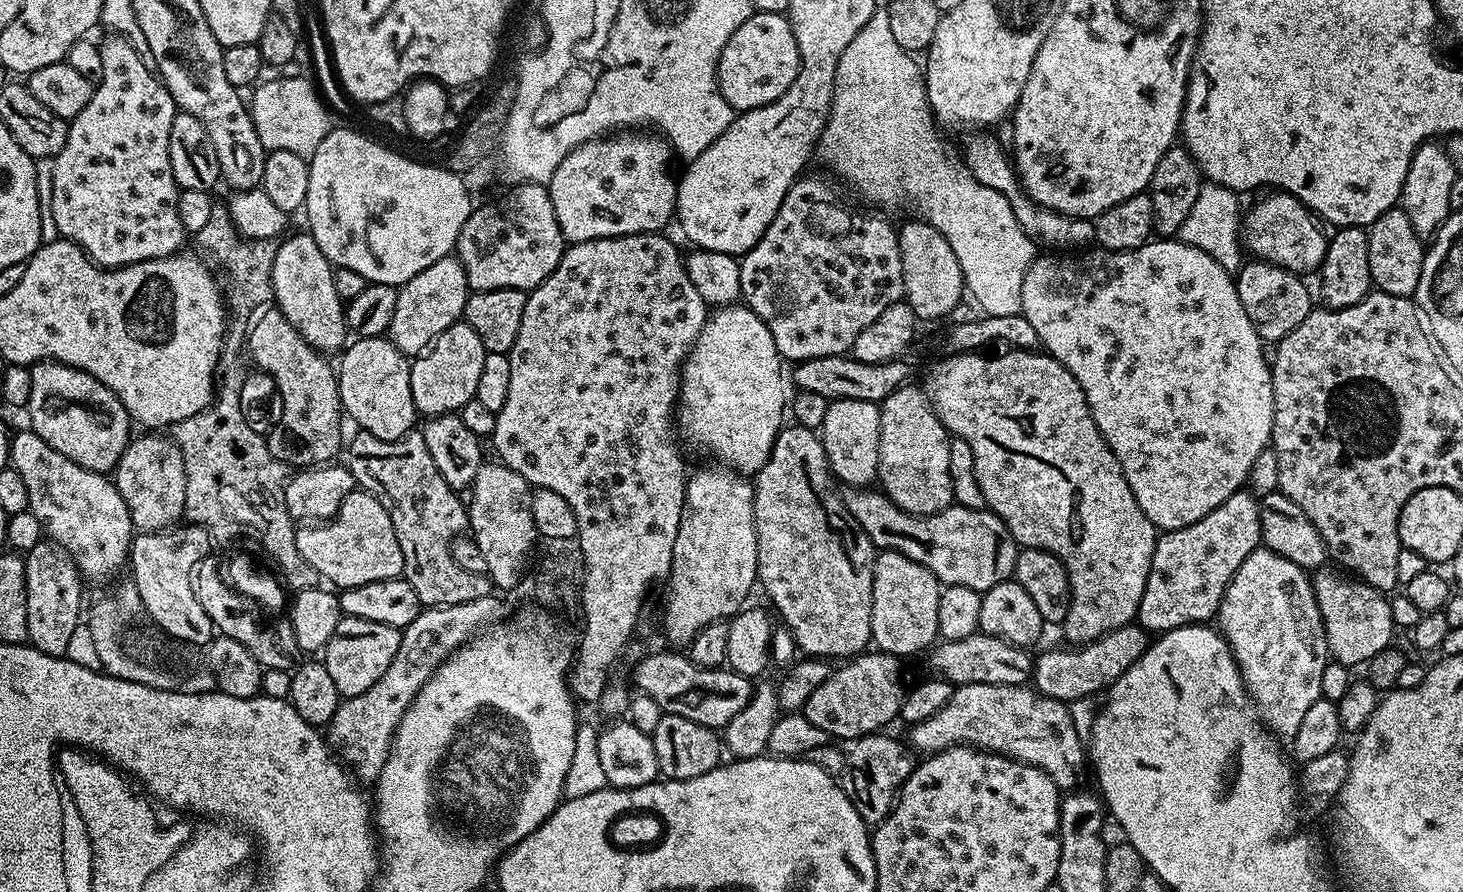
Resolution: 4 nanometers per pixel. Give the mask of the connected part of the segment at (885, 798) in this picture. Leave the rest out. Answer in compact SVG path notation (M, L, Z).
M888 734L861 736L859 740L851 741L846 752L846 788L856 803L858 814L869 826L880 824L892 813L899 790L914 767L913 749L905 741L904 745L902 741L884 735Z

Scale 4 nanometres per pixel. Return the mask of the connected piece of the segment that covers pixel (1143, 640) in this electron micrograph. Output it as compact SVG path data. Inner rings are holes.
M1133 622L1115 628L1113 632L1107 632L1102 638L1089 644L1052 648L1049 652L1035 657L1031 683L1043 696L1055 700L1084 700L1087 696L1100 691L1103 693L1116 684L1118 678L1122 678L1122 674L1126 674L1126 670L1130 670L1130 666L1134 666L1134 662L1142 658L1149 643L1149 633L1145 632L1139 623Z

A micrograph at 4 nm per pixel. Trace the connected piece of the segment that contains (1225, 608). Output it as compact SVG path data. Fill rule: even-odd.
M1261 546L1254 549L1246 562L1238 566L1238 574L1234 574L1230 586L1226 586L1226 594L1220 603L1219 620L1218 631L1230 646L1244 689L1252 697L1265 728L1277 738L1291 738L1298 734L1298 726L1306 710L1321 699L1322 670L1326 670L1330 663L1326 630L1309 573L1290 562L1290 558L1282 558L1269 548Z

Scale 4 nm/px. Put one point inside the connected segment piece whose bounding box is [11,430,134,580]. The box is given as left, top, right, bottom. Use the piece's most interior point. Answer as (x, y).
(81, 511)

